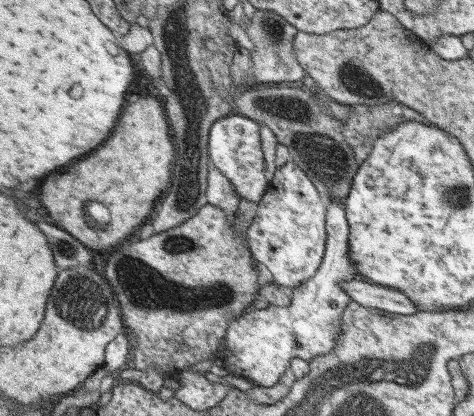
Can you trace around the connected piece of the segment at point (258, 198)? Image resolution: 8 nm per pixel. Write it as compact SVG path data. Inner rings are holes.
M233 114L212 125L208 150L212 164L218 167L236 187L238 194L253 203L260 203L270 188L266 178L266 157L262 150L261 123L244 115Z

